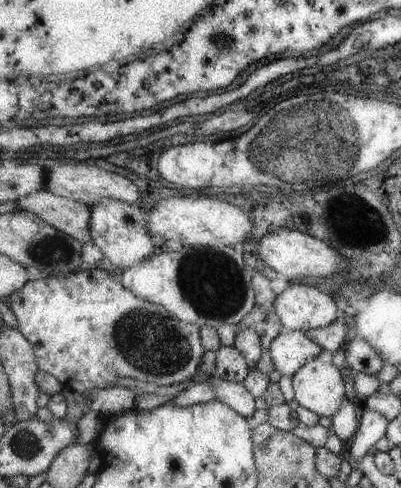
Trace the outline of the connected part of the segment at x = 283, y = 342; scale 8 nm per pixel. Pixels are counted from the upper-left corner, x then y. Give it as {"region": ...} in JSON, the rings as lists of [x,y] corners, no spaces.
{"region":[[[299,330],[281,331],[277,337],[274,337],[269,343],[269,357],[275,371],[280,373],[281,376],[291,376],[303,363],[307,363],[313,357],[317,357],[321,353],[321,347],[309,337],[305,332]]]}

